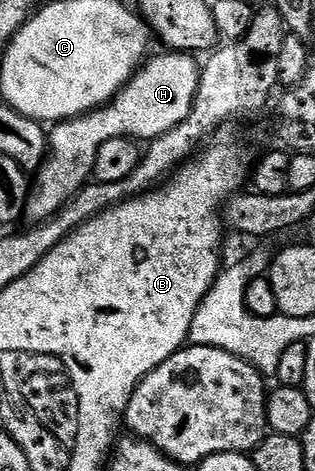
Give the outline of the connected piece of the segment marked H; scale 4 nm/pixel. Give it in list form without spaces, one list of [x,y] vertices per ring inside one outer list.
[[[186,51],[165,52],[159,57],[151,56],[113,101],[90,113],[57,122],[49,130],[46,160],[33,174],[26,195],[24,217],[27,222],[37,223],[55,217],[87,185],[94,171],[96,151],[100,151],[108,139],[129,137],[139,143],[151,142],[188,117],[198,90],[199,62],[194,62]]]

